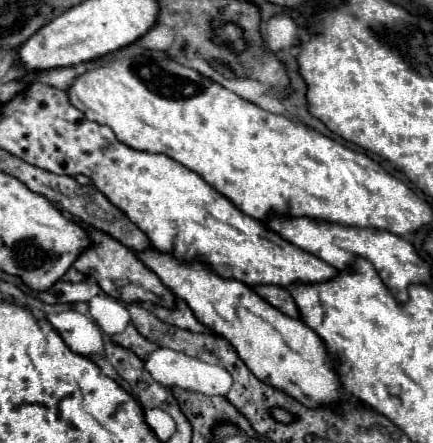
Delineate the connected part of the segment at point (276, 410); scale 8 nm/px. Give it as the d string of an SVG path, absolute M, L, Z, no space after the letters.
M273 407L273 409L271 409L271 417L273 417L277 423L283 423L283 425L289 425L289 423L297 421L295 415L291 415L289 411L285 411L285 409L281 409L281 407Z

